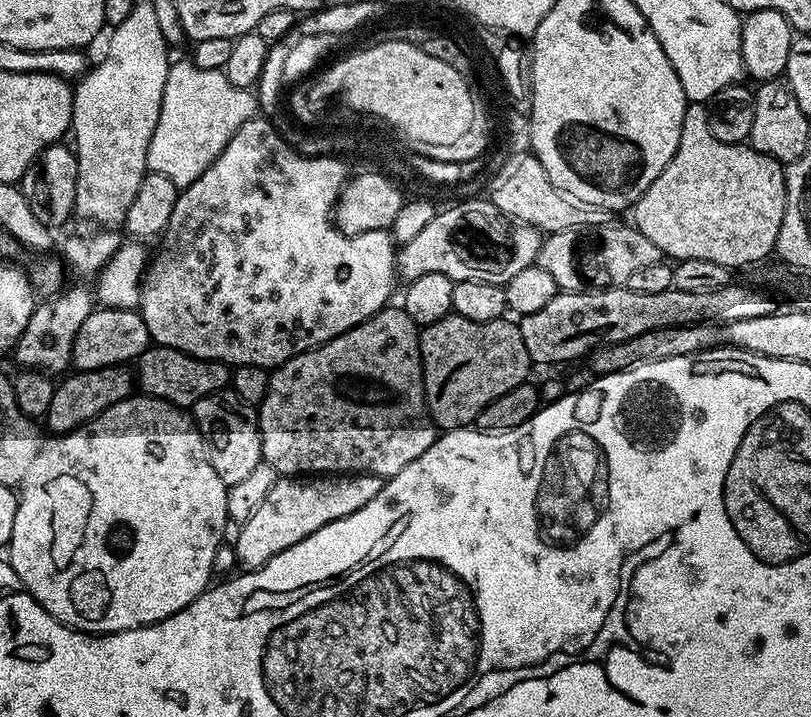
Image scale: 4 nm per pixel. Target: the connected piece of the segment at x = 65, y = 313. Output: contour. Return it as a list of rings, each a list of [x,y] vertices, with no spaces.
[[[72,288],[37,303],[26,330],[18,338],[14,355],[24,370],[35,370],[45,374],[64,374],[69,371],[72,362],[72,343],[78,334],[82,322],[94,311],[94,296],[84,288]]]

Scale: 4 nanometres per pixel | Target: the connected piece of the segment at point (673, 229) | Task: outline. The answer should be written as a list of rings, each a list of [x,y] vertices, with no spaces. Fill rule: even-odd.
[[[692,102],[684,110],[682,134],[674,158],[670,158],[662,174],[654,178],[654,182],[634,205],[634,227],[646,234],[646,238],[650,238],[650,242],[654,242],[654,246],[658,246],[665,257],[673,256],[668,257],[673,261],[702,258],[706,262],[718,262],[727,268],[739,270],[747,264],[759,265],[771,257],[768,255],[776,252],[787,193],[785,165],[773,156],[754,150],[747,143],[718,142],[718,138],[710,134],[707,107],[703,103]]]

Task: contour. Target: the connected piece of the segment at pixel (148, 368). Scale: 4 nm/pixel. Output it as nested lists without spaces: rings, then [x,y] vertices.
[[[150,346],[140,355],[139,360],[135,361],[134,380],[143,395],[153,396],[155,400],[165,400],[168,404],[191,406],[198,402],[198,398],[206,398],[206,394],[225,391],[230,384],[230,368],[221,360],[199,360],[182,350]]]

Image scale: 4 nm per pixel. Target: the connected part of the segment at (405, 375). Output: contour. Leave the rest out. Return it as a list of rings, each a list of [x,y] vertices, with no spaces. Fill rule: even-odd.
[[[386,306],[380,312],[375,312],[370,319],[338,334],[333,340],[328,340],[325,344],[319,344],[317,348],[310,349],[309,352],[303,352],[290,358],[269,375],[268,393],[258,406],[258,415],[260,437],[262,438],[262,460],[276,471],[277,477],[300,478],[305,474],[367,474],[387,478],[398,474],[402,466],[410,466],[410,462],[414,462],[418,454],[426,454],[426,450],[430,450],[430,446],[436,441],[438,432],[431,419],[425,418],[424,371],[420,361],[421,329],[412,321],[410,314],[404,312],[403,307],[392,307]]]

